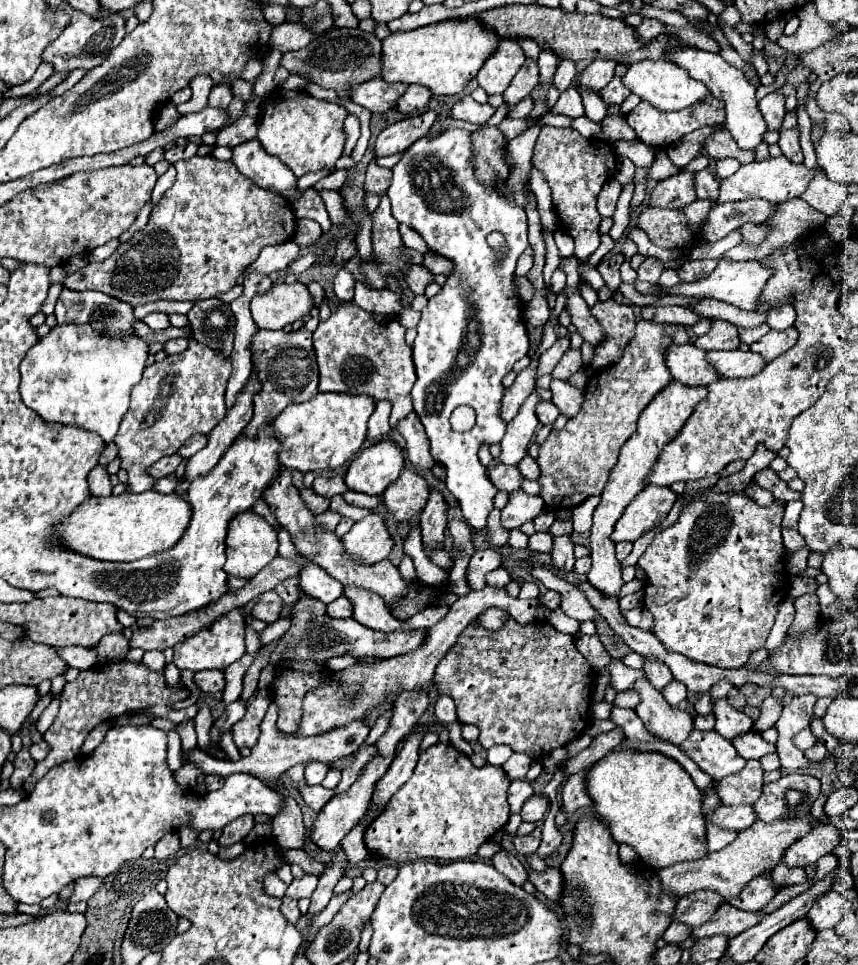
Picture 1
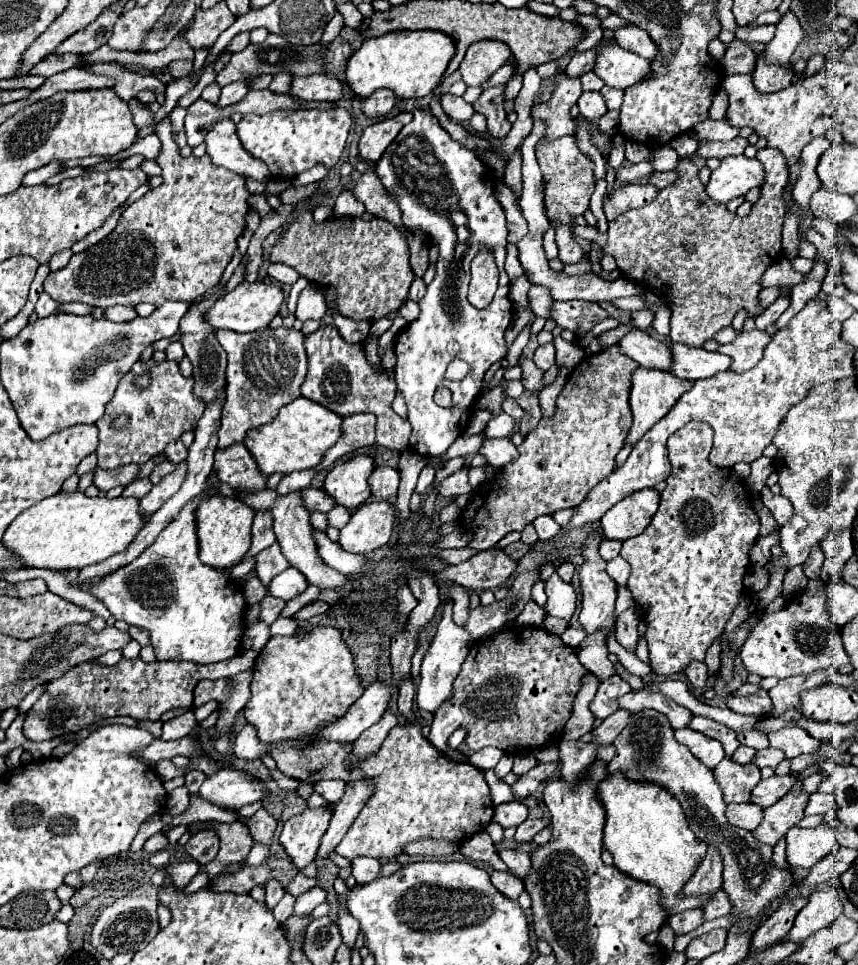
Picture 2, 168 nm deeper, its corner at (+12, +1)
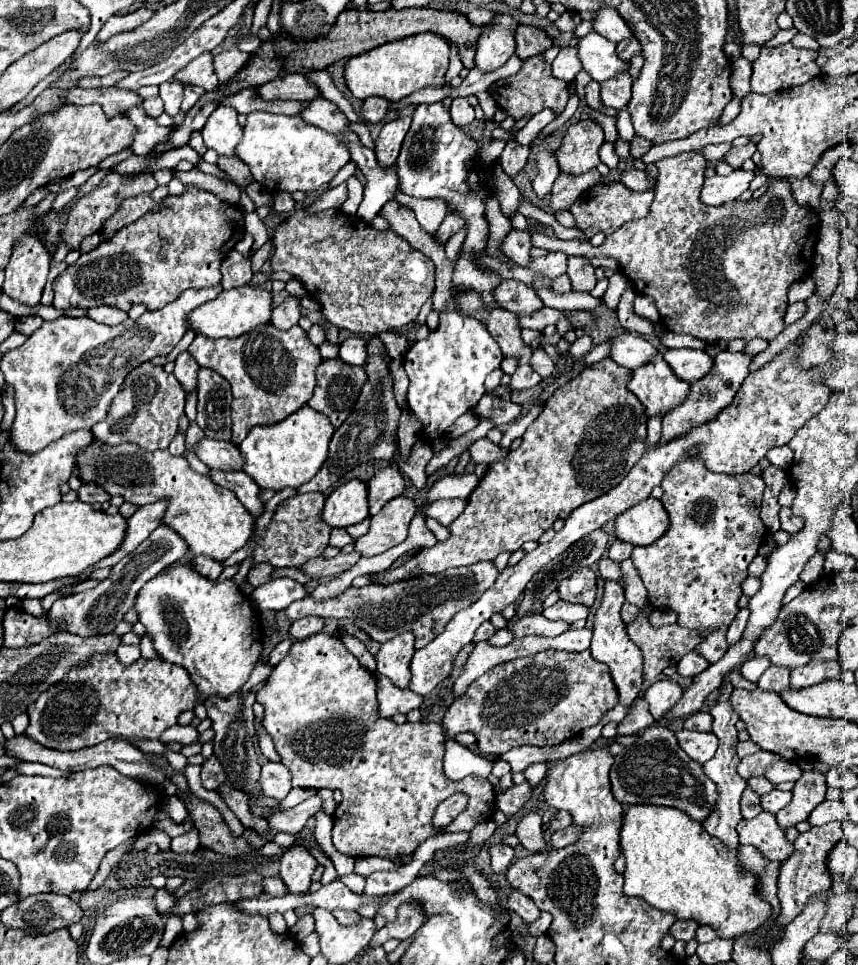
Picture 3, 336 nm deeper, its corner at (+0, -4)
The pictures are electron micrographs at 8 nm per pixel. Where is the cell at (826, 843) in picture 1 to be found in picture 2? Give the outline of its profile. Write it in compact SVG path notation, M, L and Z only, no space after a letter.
M828 824L818 828L790 828L786 834L788 864L796 868L812 868L820 858L838 848L834 832Z

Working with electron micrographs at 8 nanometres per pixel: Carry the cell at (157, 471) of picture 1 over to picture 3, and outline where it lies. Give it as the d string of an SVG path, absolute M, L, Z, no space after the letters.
M82 485L78 489L78 501L84 501L84 503L106 503L110 501L110 495L96 487L96 485Z

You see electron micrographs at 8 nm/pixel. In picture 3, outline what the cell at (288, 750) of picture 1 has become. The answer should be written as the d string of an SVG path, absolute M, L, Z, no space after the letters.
M378 677L378 713L380 717L392 717L396 713L408 713L412 709L418 709L424 703L424 697L398 689L392 685L388 677Z

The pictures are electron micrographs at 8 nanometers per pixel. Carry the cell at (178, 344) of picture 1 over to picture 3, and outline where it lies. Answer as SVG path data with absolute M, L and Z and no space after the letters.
M184 351L184 353L180 353L180 355L176 357L174 377L180 381L180 385L184 387L186 393L196 391L196 387L198 387L198 369L200 369L200 367L196 365L194 357L192 357L188 351Z

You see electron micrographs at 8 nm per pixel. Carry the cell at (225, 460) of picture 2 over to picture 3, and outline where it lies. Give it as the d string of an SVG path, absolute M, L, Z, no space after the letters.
M202 437L194 447L196 457L208 465L210 469L222 469L222 471L242 471L242 455L240 449L228 441L214 441L208 437Z

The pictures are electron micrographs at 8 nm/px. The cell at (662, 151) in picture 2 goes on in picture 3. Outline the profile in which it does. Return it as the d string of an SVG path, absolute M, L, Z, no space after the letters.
M634 137L630 141L630 157L634 161L634 167L639 170L645 170L646 165L642 163L642 155L652 147L650 141L646 141L644 137Z

